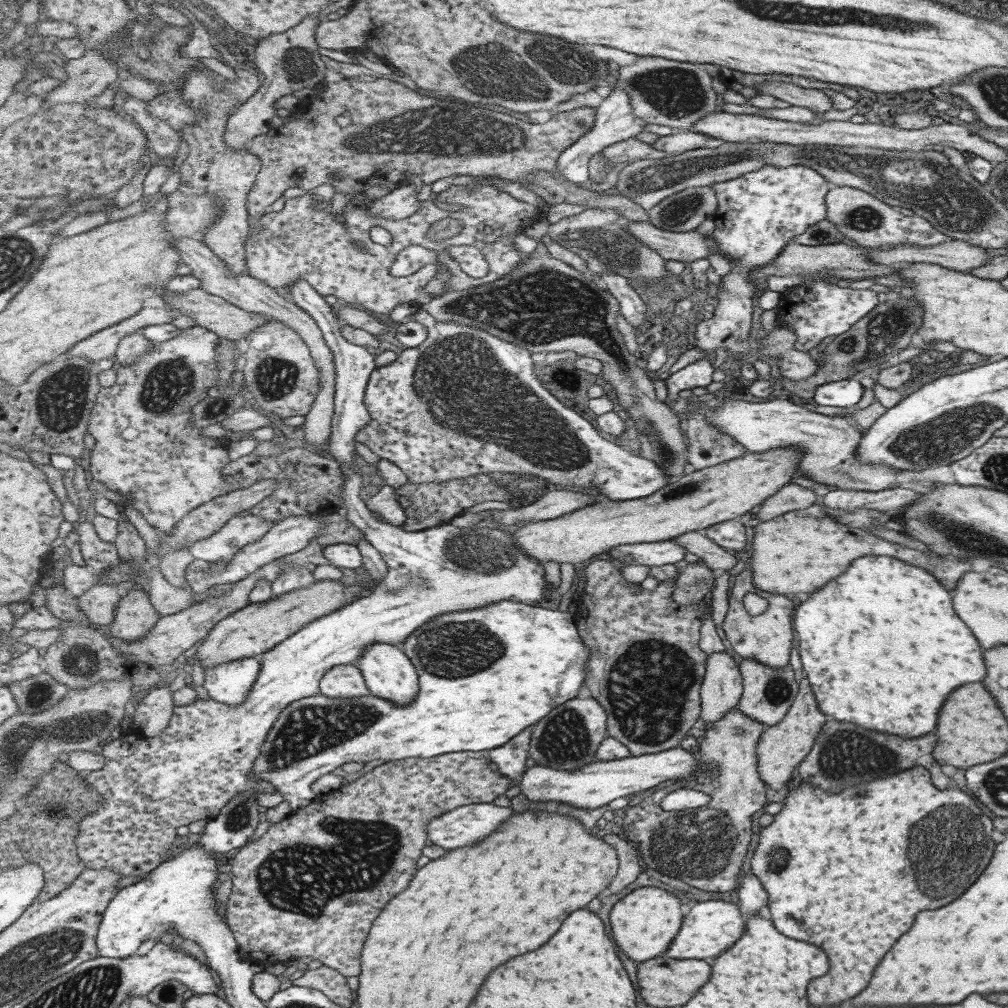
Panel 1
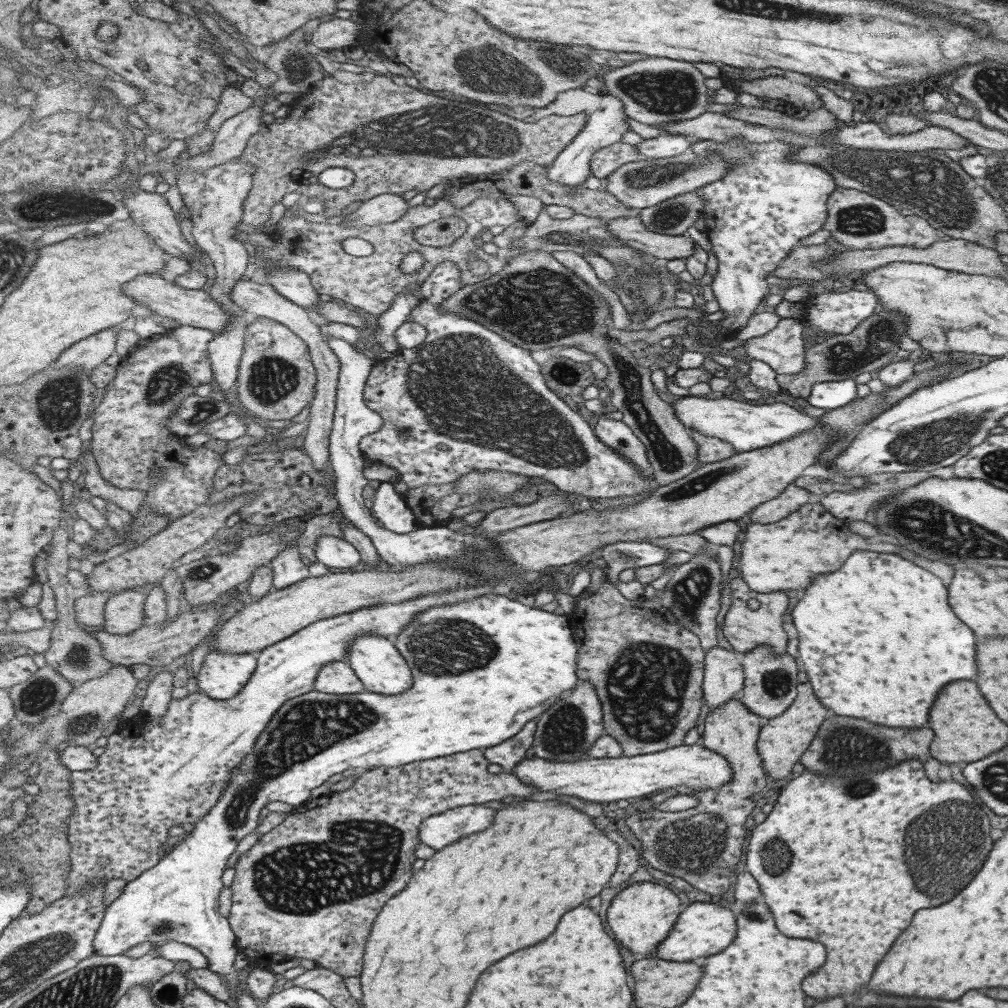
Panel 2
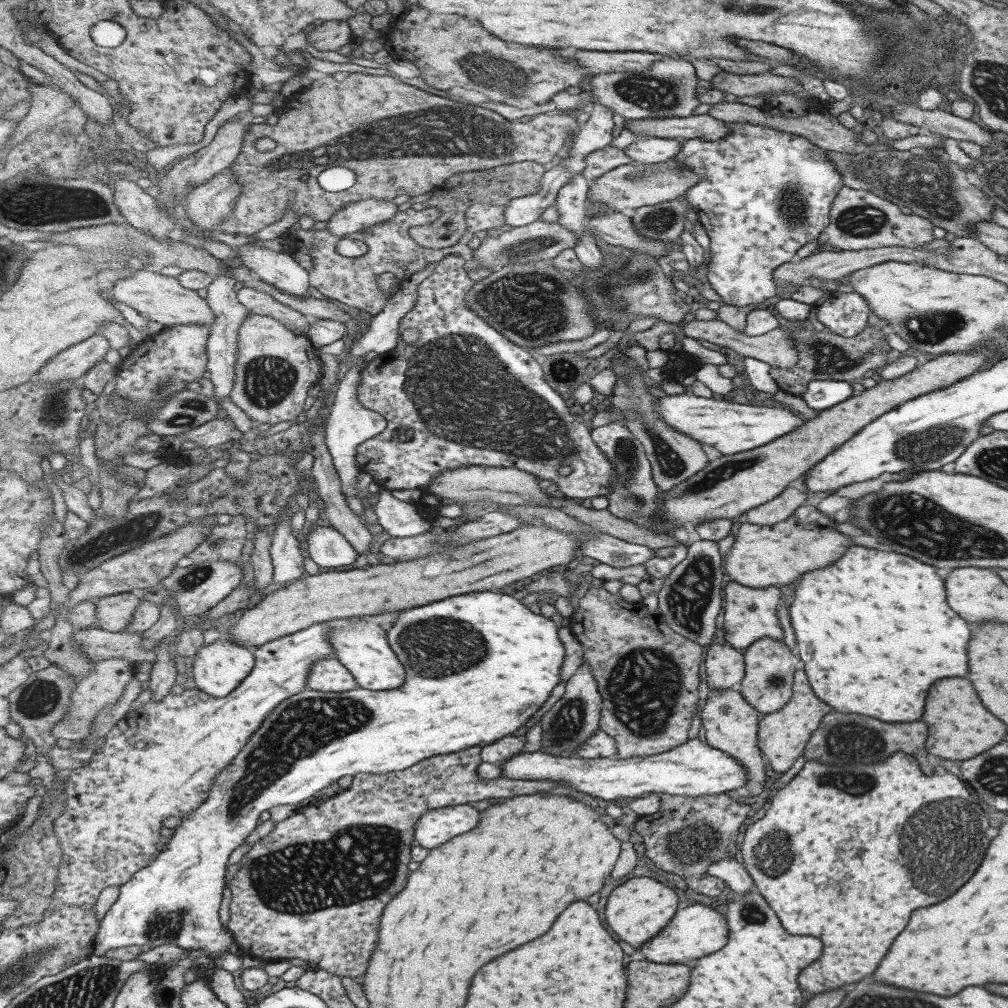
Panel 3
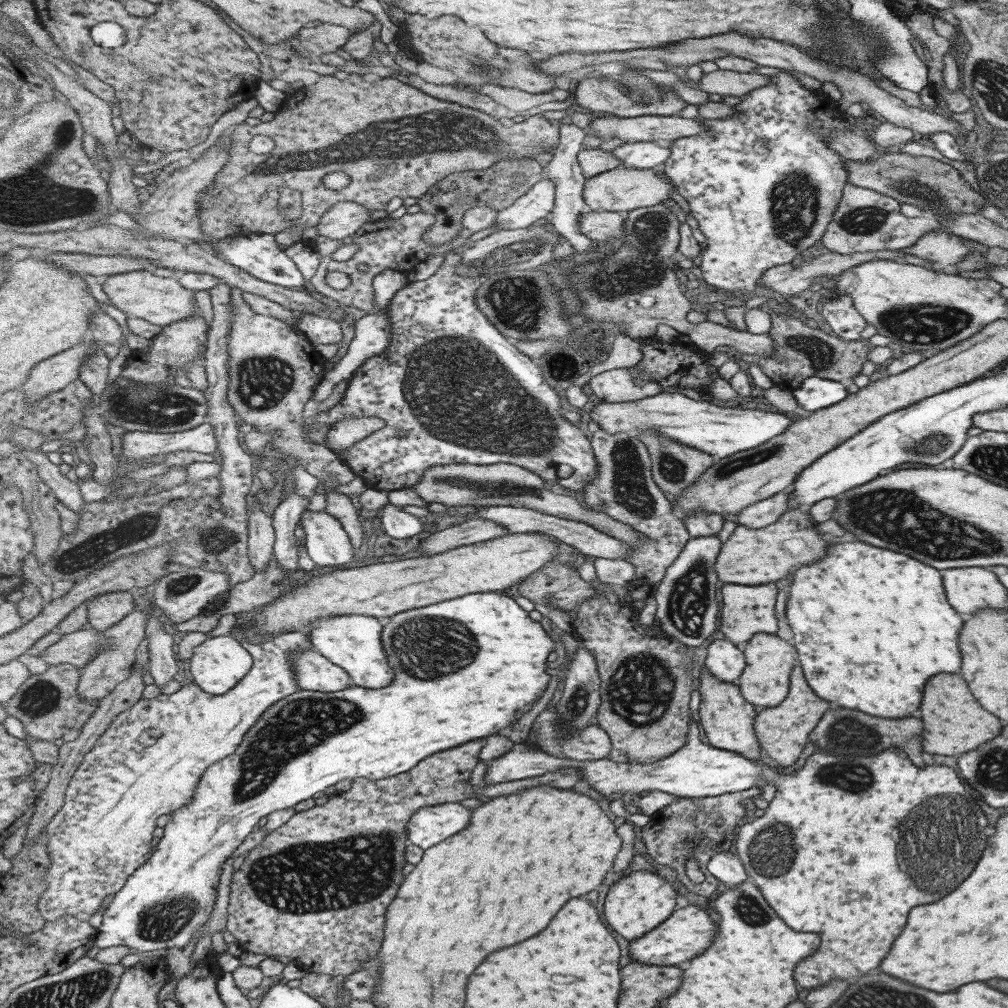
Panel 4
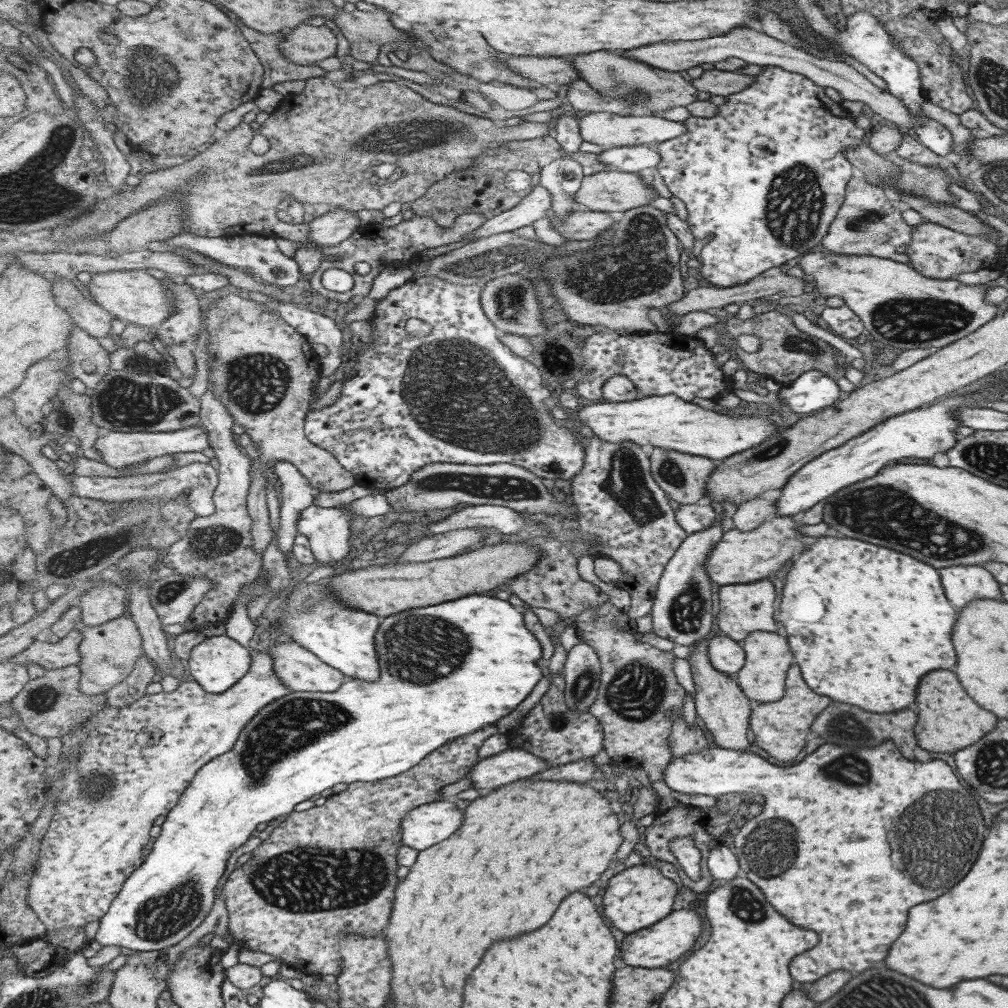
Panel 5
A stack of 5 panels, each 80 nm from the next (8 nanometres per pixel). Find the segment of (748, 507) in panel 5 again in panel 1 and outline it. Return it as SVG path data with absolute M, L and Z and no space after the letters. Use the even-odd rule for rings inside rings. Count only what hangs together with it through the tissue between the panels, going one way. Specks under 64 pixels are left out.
M787 483L760 503L755 519L766 522L786 512L807 508L814 500L815 493L807 487Z

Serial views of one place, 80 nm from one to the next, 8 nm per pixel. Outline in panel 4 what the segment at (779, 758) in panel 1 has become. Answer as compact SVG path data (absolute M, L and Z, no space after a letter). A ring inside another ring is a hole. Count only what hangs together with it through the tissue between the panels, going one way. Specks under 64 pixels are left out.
M795 665L789 673L788 691L785 698L771 708L761 708L755 720L755 736L759 747L779 766L791 766L801 754L811 730L817 726L819 718L829 708L825 700L820 699L805 682L800 665Z

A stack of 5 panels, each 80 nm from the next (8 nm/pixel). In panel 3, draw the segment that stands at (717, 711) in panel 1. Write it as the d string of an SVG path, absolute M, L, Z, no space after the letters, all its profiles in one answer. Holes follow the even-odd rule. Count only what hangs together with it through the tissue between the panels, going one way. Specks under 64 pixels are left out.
M729 643L707 646L704 666L707 686L713 691L731 689L744 675L744 660Z

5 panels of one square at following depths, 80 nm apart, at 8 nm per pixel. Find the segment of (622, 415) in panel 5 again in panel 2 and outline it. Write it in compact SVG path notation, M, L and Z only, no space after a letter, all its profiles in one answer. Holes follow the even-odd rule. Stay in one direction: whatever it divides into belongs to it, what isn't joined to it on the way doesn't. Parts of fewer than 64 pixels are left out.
M688 394L677 399L672 407L678 419L685 426L698 431L703 436L712 436L726 442L736 453L754 451L767 445L777 444L779 441L791 439L804 430L815 425L821 425L817 417L809 417L801 410L797 411L785 403L767 403L753 405L749 402L737 401L730 398L708 399L707 396L696 397Z

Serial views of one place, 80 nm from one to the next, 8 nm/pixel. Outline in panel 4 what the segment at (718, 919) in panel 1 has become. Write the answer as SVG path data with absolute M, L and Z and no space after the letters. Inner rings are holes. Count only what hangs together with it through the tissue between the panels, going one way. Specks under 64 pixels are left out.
M687 905L671 912L671 918L662 922L647 935L633 940L629 944L629 952L635 961L651 966L673 966L685 960L693 960L699 952L703 952L715 936L715 922L697 906Z

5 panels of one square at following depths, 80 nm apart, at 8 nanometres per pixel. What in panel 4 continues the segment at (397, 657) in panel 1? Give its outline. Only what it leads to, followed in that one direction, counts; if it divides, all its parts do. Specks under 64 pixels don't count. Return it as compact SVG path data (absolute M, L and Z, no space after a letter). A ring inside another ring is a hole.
M331 615L317 619L308 630L314 650L344 668L354 679L353 684L376 689L389 686L395 678L395 671L390 667L386 649L383 648L384 625L385 621L376 616Z

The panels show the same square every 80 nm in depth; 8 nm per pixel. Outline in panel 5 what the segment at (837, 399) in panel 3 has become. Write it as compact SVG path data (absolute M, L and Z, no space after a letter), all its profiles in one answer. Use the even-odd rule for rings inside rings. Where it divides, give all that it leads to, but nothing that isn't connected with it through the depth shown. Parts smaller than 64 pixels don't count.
M815 369L803 372L778 390L779 398L791 412L803 414L831 406L841 393L836 382Z

